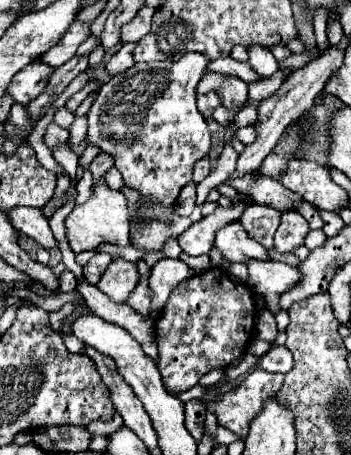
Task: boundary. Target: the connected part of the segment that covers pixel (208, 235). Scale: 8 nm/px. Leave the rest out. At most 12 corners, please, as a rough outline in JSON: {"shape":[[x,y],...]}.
{"shape":[[239,192],[235,208],[217,208],[179,236],[191,256],[207,254],[215,232],[239,220],[251,196]]}

